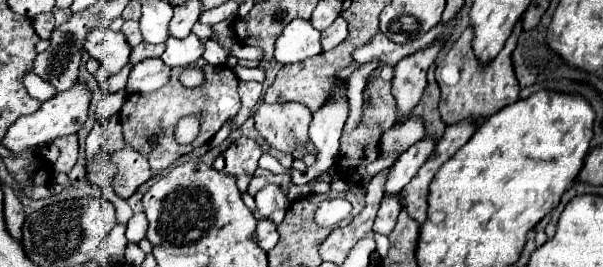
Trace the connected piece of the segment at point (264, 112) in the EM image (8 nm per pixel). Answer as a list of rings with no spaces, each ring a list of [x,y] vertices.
[[[298,102],[262,104],[254,112],[256,130],[276,150],[292,154],[308,142],[310,110]]]

